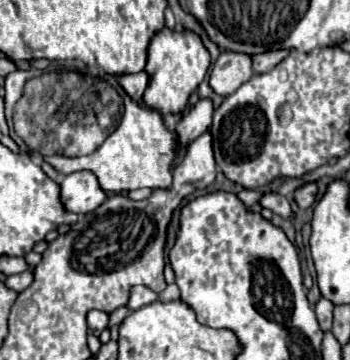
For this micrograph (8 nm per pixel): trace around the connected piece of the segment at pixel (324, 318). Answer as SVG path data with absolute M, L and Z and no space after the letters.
M321 299L315 307L315 313L317 313L317 321L319 321L321 331L329 331L331 321L333 321L333 303L327 299Z

